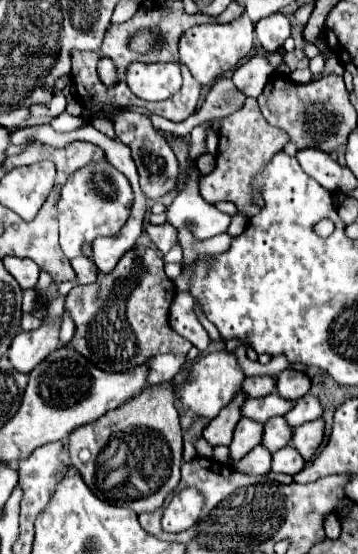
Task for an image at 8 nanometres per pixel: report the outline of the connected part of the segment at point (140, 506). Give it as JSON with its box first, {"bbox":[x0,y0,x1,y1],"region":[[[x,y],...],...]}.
{"bbox":[68,386,182,514],"region":[[[152,386],[122,408],[106,412],[102,420],[78,428],[70,434],[68,452],[72,466],[100,500],[136,514],[162,508],[164,498],[180,482],[182,466],[182,426],[170,388]]]}

